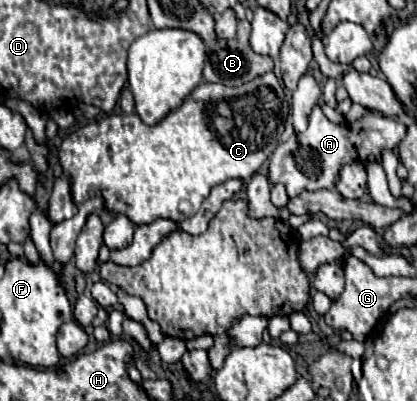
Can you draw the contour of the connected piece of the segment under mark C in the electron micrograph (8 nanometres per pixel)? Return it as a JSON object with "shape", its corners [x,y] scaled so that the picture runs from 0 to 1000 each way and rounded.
{"shape":[[[655,180],[607,195],[573,219],[487,204],[424,274],[405,279],[372,314],[343,309],[329,284],[261,284],[218,299],[151,349],[141,399],[170,449],[170,479],[185,509],[223,489],[247,489],[261,524],[276,534],[305,534],[324,559],[353,559],[376,544],[429,554],[448,544],[424,519],[434,499],[453,499],[468,534],[511,464],[554,444],[592,449],[621,424],[640,389],[664,369],[669,339],[683,319],[688,279],[693,259],[683,244],[683,219],[669,209]]]}

